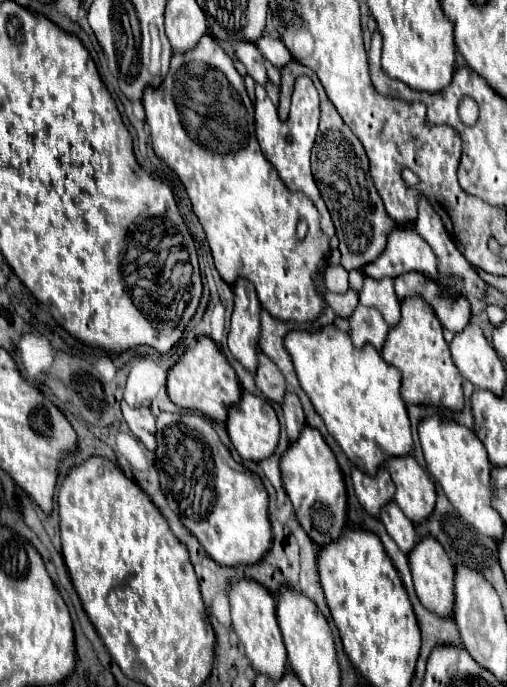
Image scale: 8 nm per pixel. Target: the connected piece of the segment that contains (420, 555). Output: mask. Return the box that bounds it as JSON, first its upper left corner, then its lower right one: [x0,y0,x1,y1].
[408,537,454,615]

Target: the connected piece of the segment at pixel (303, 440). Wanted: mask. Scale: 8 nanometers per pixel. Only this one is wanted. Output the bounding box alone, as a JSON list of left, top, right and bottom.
[280,425,346,547]

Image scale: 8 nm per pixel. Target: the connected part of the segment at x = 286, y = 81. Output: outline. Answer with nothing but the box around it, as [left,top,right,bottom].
[280,61,318,93]

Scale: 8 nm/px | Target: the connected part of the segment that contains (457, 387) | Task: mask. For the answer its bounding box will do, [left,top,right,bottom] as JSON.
[382,295,464,411]

